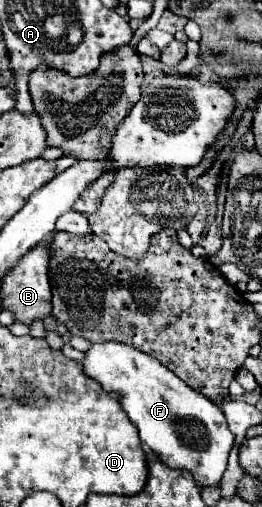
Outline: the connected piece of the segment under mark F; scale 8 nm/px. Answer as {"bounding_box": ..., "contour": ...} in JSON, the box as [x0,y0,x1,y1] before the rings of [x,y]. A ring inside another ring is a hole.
{"bounding_box":[84,343,236,487],"contour":[[[94,343],[86,351],[84,373],[96,379],[104,391],[120,393],[122,409],[140,431],[142,445],[164,465],[186,469],[200,487],[218,487],[228,467],[228,455],[236,445],[226,415],[202,393],[190,389],[168,367],[150,355],[122,343]]]}

